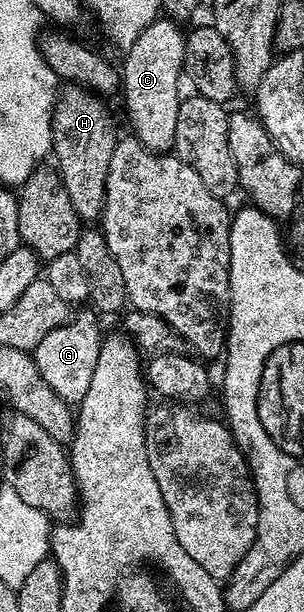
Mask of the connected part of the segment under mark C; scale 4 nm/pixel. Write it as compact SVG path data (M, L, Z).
M159 19L154 21L132 43L130 49L125 50L126 57L120 64L121 96L126 96L126 113L130 116L130 125L133 136L146 149L163 155L169 154L174 148L176 139L176 115L178 114L178 80L183 80L184 66L186 64L186 33L183 26L177 21Z

